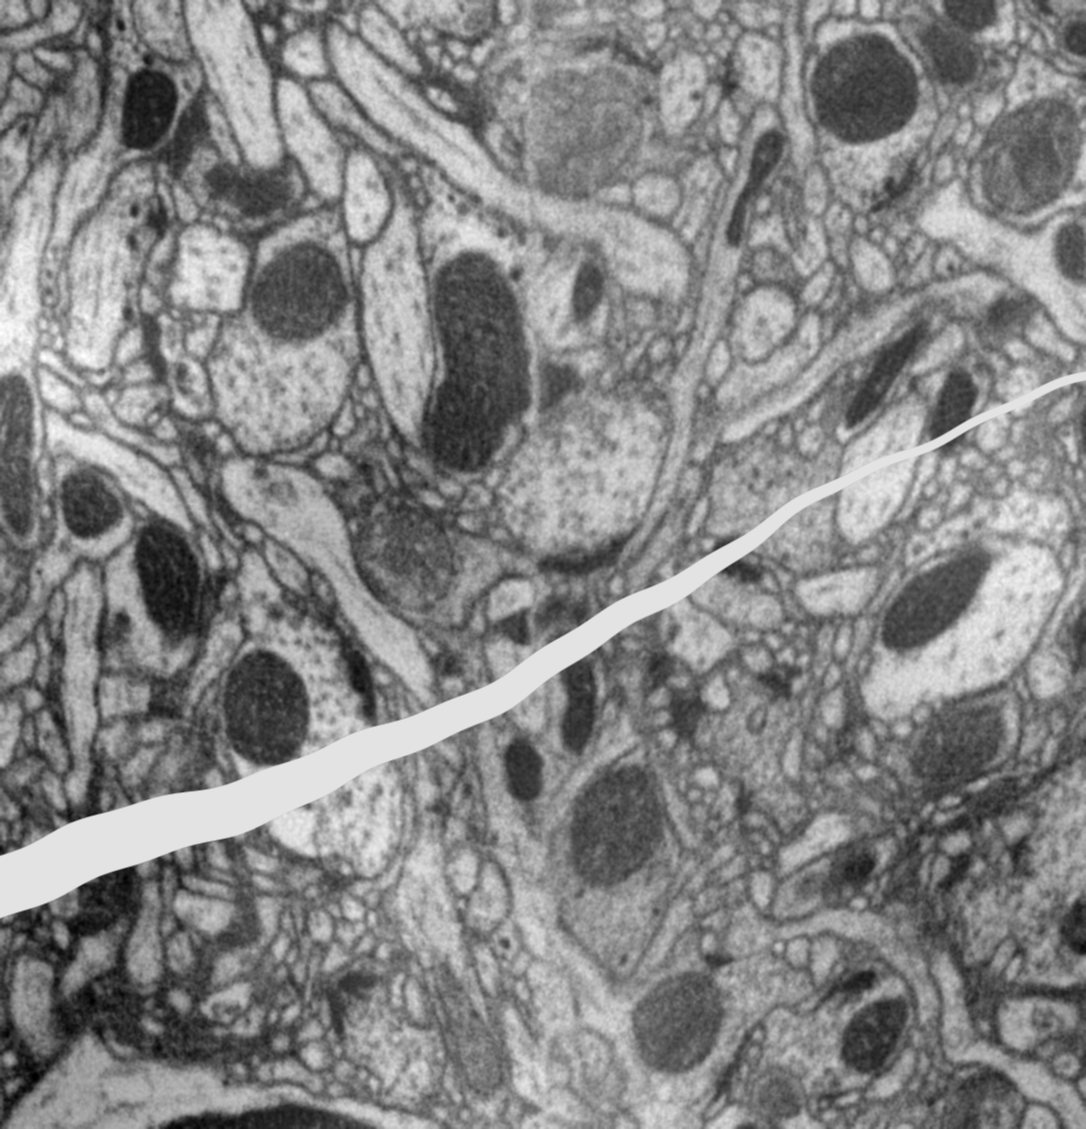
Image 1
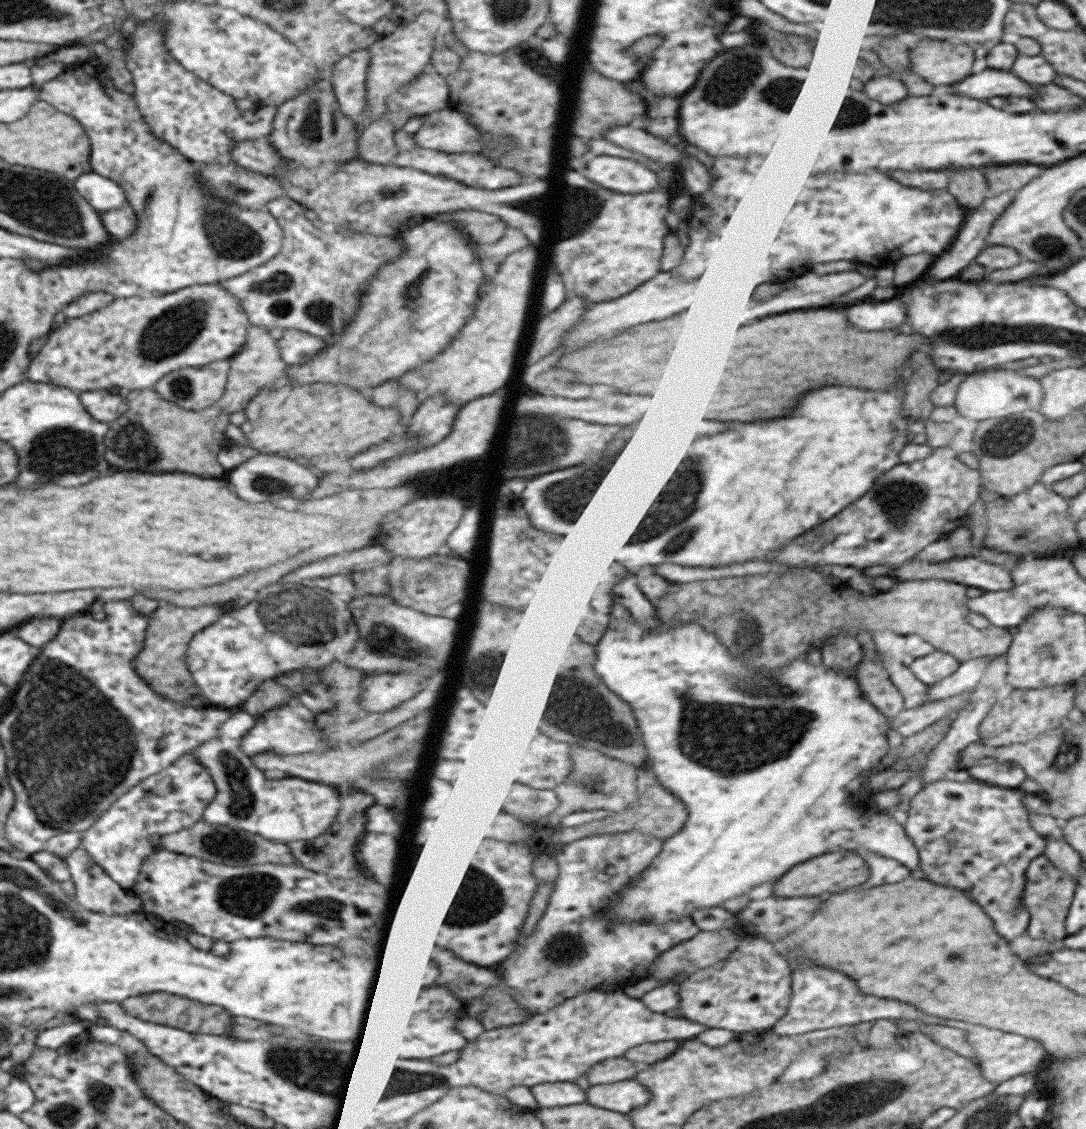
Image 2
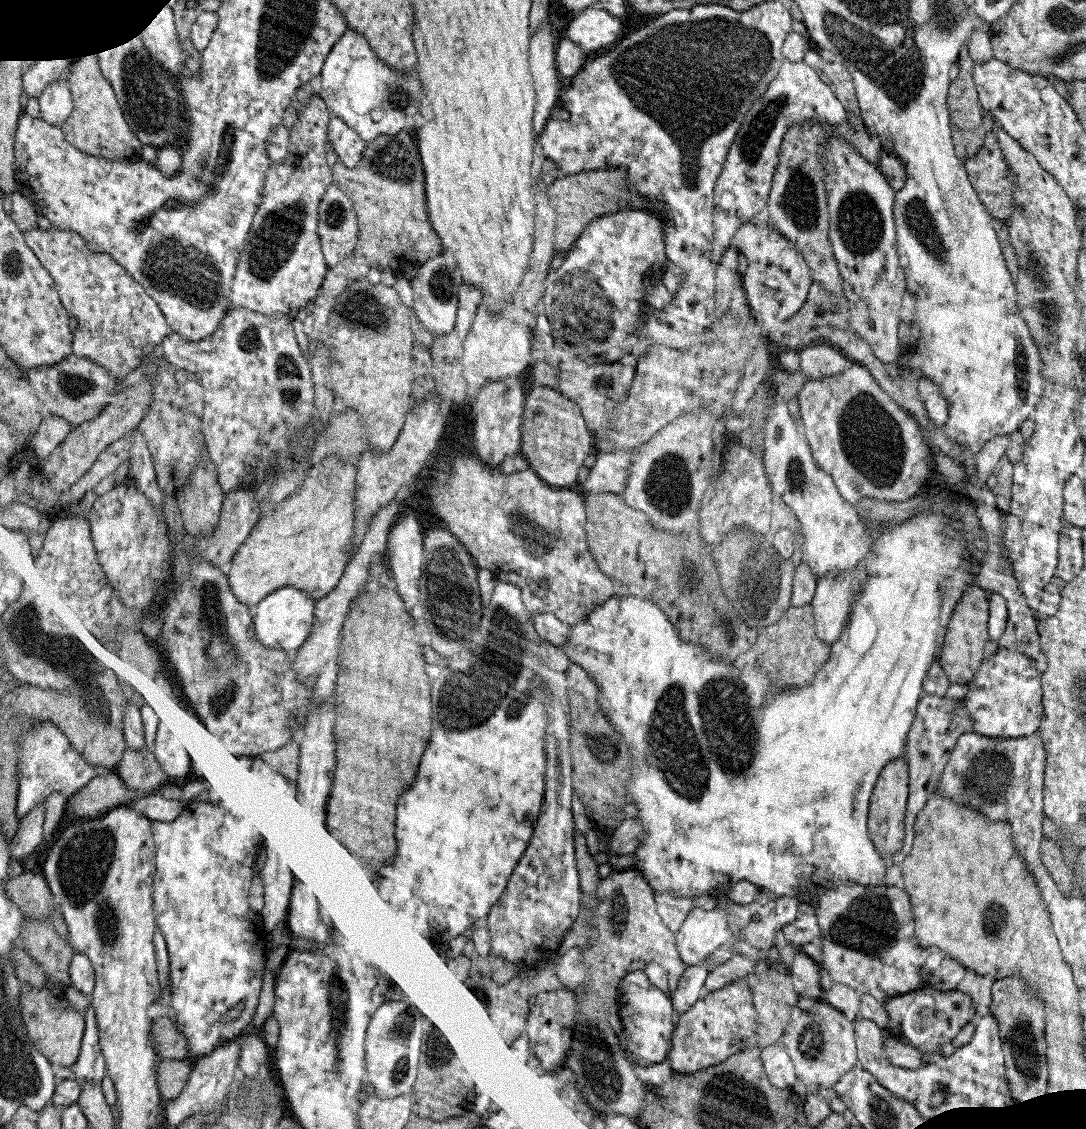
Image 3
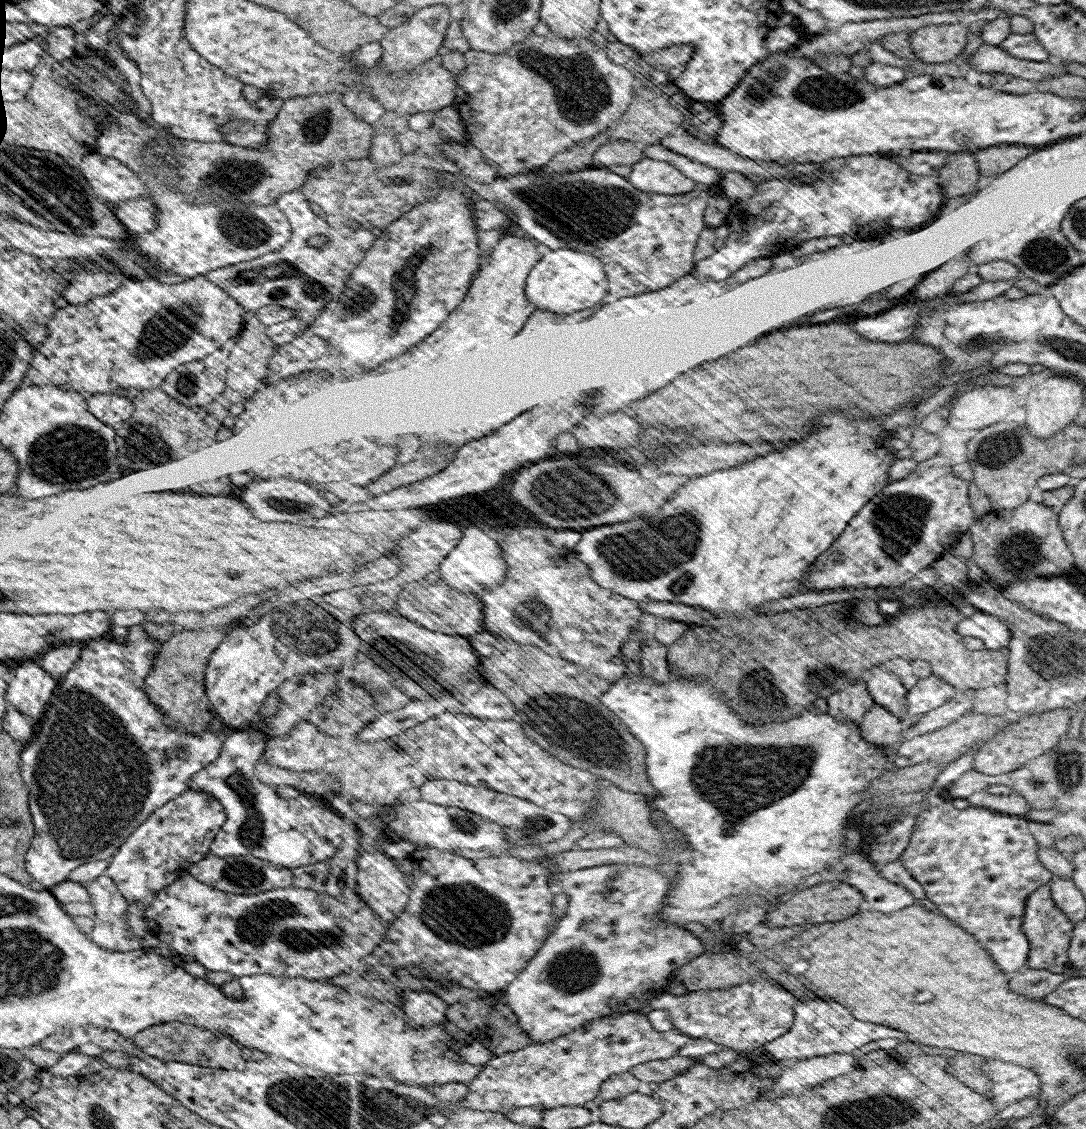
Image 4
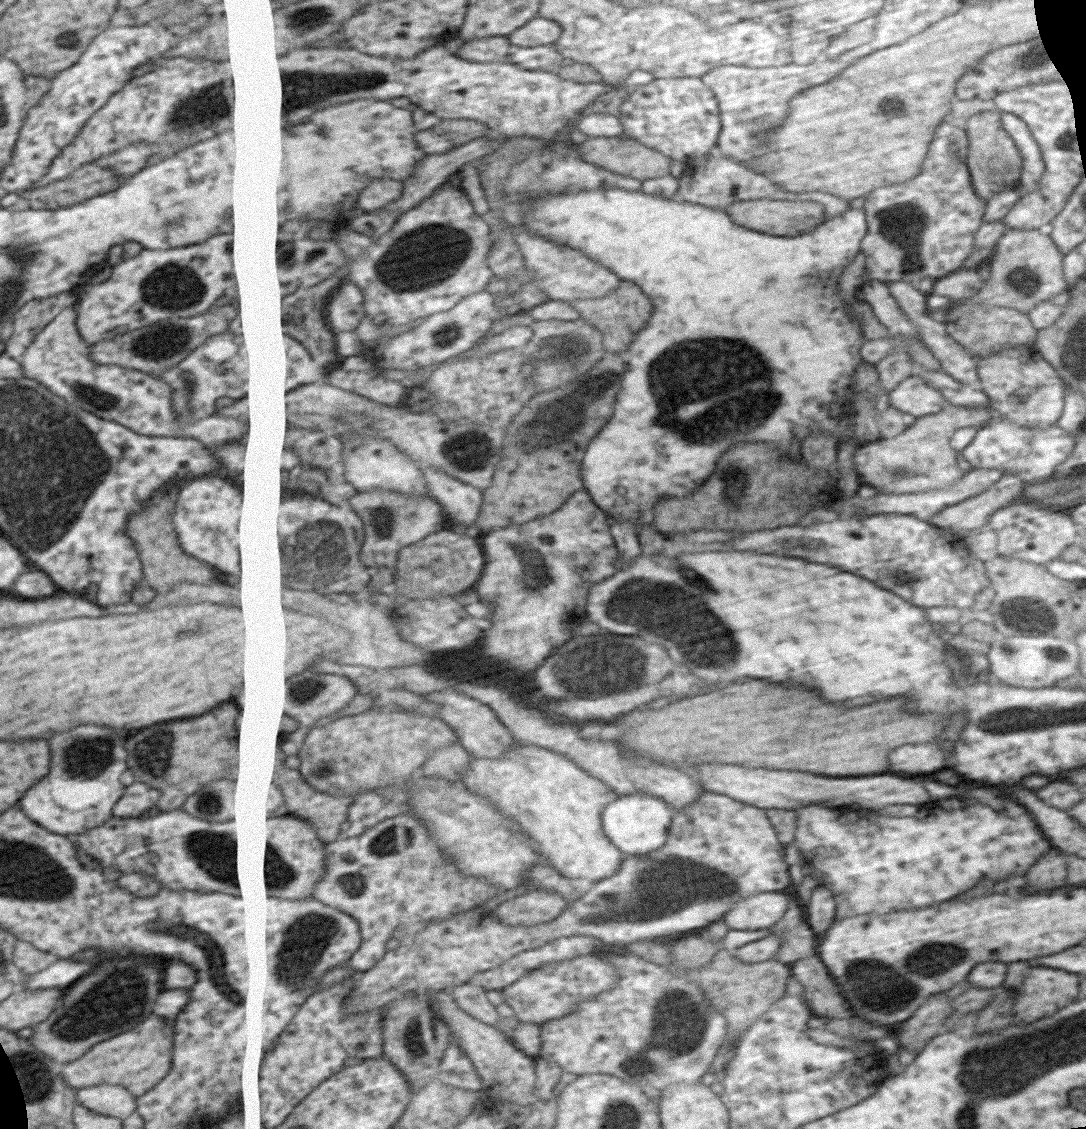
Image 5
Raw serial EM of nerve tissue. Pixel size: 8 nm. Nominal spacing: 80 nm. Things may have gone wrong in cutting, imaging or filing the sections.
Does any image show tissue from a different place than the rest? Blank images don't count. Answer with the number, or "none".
1

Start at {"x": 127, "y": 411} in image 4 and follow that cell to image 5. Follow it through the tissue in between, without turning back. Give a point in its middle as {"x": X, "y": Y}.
{"x": 135, "y": 800}

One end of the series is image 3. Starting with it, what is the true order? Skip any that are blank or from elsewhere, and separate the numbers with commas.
3, 5, 2, 4

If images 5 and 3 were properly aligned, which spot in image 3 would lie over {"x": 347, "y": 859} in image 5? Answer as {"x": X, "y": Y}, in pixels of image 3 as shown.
{"x": 274, "y": 328}

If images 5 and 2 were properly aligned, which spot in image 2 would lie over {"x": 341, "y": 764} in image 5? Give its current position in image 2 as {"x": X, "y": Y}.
{"x": 287, "y": 403}

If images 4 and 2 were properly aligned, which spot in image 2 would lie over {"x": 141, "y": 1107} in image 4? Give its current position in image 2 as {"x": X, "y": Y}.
{"x": 132, "y": 1073}

